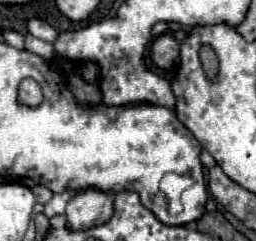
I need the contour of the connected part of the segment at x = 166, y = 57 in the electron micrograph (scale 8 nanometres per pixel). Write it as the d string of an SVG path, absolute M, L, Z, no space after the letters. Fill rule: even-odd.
M161 34L151 44L151 60L159 68L173 68L179 62L179 42L169 34Z

